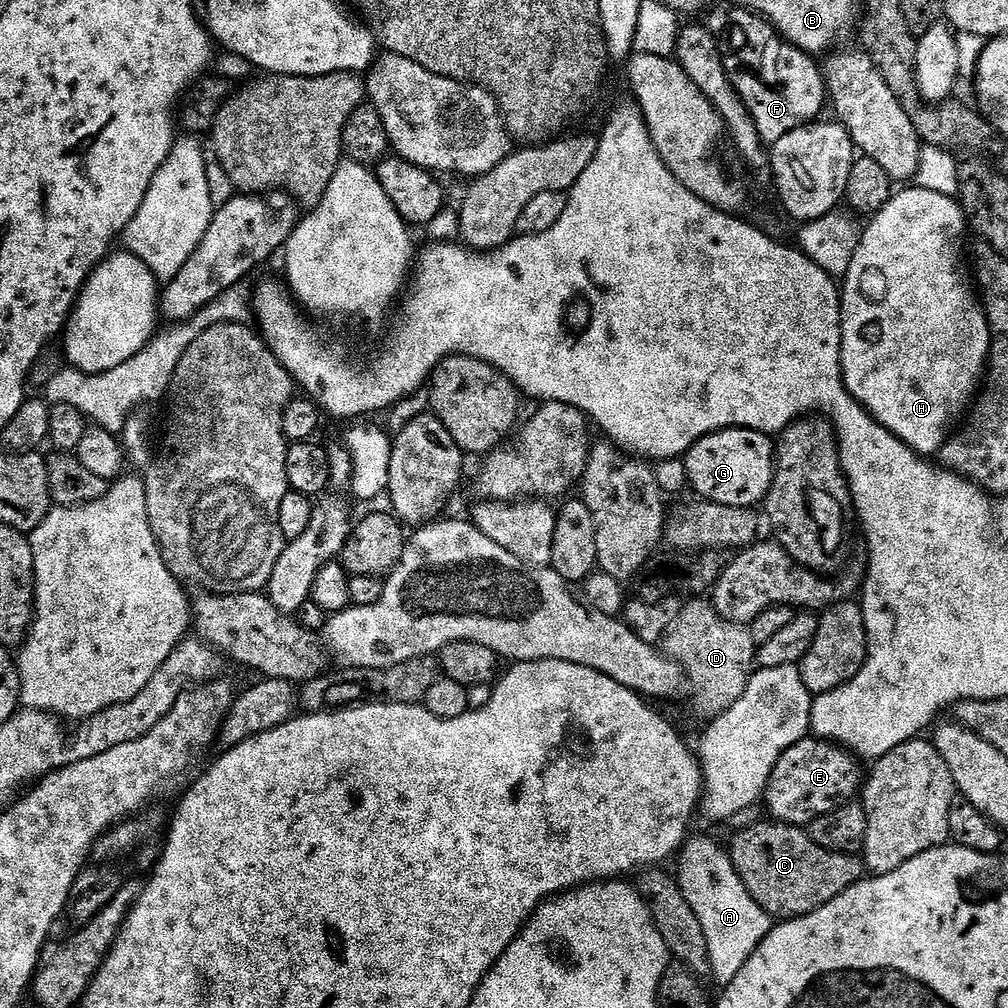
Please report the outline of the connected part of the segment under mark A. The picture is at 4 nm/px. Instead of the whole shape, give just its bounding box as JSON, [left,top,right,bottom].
[678,836,774,986]

